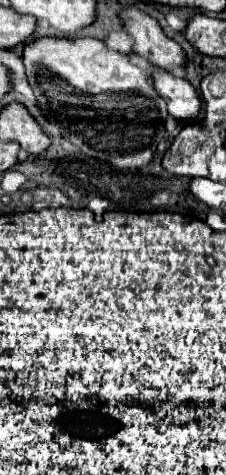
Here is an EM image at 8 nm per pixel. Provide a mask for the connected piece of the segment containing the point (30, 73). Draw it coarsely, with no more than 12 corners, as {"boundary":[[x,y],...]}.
{"boundary":[[38,37],[24,67],[84,155],[148,165],[168,139],[150,75],[100,39]]}

